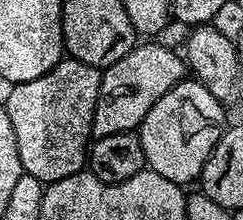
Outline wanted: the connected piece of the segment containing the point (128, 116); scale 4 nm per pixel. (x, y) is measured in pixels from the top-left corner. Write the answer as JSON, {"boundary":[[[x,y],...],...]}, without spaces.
{"boundary":[[[158,42],[139,43],[128,54],[124,54],[124,58],[120,58],[120,62],[116,62],[111,68],[102,72],[102,85],[98,91],[96,110],[92,114],[92,133],[95,137],[135,131],[148,114],[148,110],[152,106],[156,106],[156,102],[160,102],[160,98],[164,98],[164,94],[168,94],[168,90],[172,86],[187,79],[188,65],[185,59],[179,53],[177,56],[172,49],[154,43]]]}

